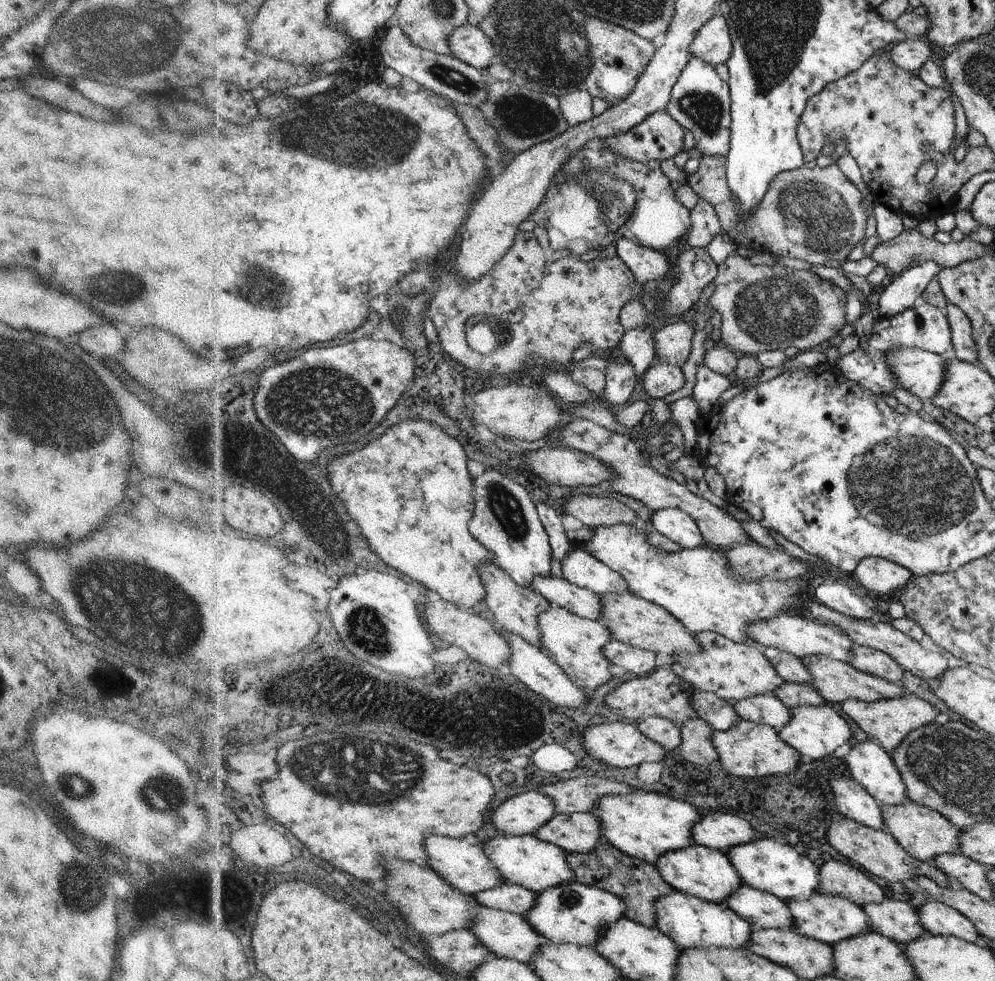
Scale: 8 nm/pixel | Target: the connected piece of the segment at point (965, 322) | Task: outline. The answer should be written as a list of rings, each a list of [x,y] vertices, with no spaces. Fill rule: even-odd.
[[[947,303],[946,312],[948,312],[948,320],[951,320],[956,357],[970,364],[977,363],[978,352],[976,352],[975,339],[972,336],[972,326],[967,313],[962,312],[956,304],[950,303]]]

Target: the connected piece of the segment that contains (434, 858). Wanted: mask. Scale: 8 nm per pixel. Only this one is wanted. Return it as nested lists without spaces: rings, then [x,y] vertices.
[[[434,835],[430,836],[426,842],[426,850],[428,850],[428,866],[434,868],[446,882],[456,886],[462,894],[478,896],[480,892],[496,888],[505,882],[499,869],[492,864],[481,844],[472,845],[472,842],[467,842],[462,838]]]

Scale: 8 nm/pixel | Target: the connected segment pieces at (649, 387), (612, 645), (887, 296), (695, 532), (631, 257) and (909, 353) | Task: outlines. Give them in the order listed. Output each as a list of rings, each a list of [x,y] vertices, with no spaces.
[[[655,361],[646,374],[640,376],[642,387],[651,399],[651,403],[658,398],[665,398],[672,392],[680,390],[686,379],[679,366]]]
[[[611,639],[604,648],[602,654],[608,658],[608,662],[625,668],[637,677],[650,673],[656,667],[656,653],[641,649],[619,640]]]
[[[926,261],[923,264],[912,264],[898,274],[893,282],[881,293],[877,310],[882,318],[898,316],[914,307],[914,302],[921,296],[930,280],[940,272],[936,262]]]
[[[680,508],[654,511],[648,525],[684,549],[696,548],[704,541],[698,522]]]
[[[624,237],[617,240],[616,248],[617,256],[635,274],[638,284],[646,284],[651,280],[667,280],[668,276],[664,275],[671,269],[664,252],[640,246]]]
[[[894,348],[886,356],[896,384],[920,400],[931,400],[938,394],[946,376],[947,358],[922,348]]]

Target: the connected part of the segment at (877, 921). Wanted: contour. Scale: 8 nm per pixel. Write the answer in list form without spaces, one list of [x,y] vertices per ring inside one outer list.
[[[885,899],[880,903],[869,903],[862,908],[869,917],[873,932],[890,937],[902,946],[916,941],[926,932],[918,918],[918,912],[900,900]]]

